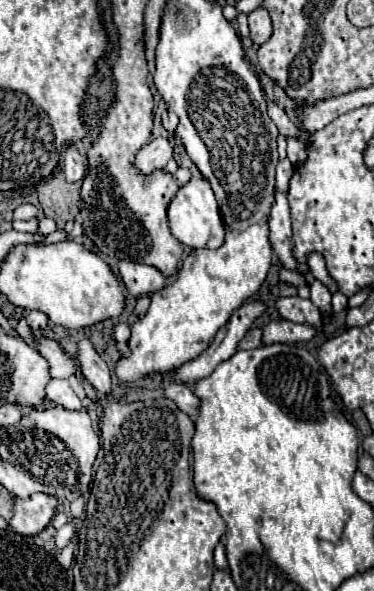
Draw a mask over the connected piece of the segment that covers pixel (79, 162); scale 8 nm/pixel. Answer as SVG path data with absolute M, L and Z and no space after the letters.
M68 146L64 150L64 174L68 182L80 182L86 174L86 164L84 158L78 154L78 150L74 146Z

